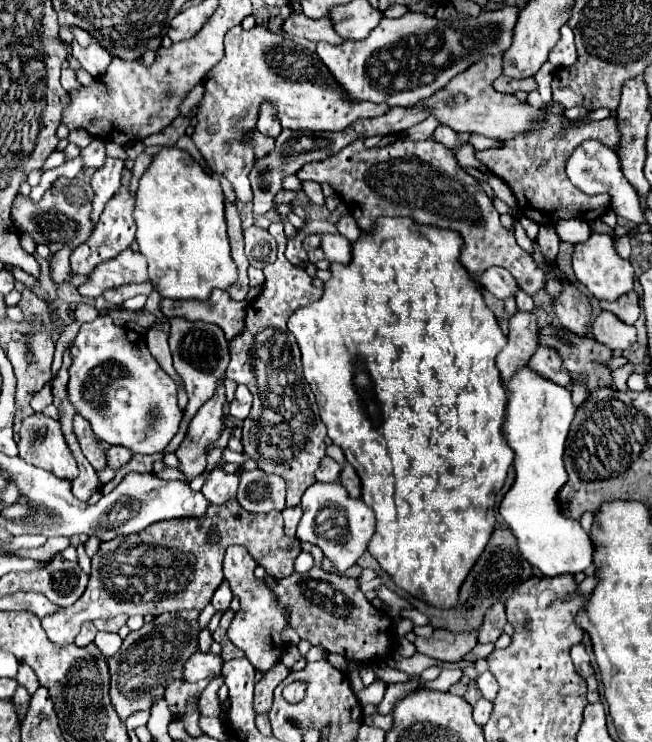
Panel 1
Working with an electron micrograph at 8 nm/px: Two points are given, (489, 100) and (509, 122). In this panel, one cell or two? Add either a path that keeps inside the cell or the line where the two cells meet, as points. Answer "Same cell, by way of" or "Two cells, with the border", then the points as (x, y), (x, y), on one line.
Same cell, by way of (497, 112)

